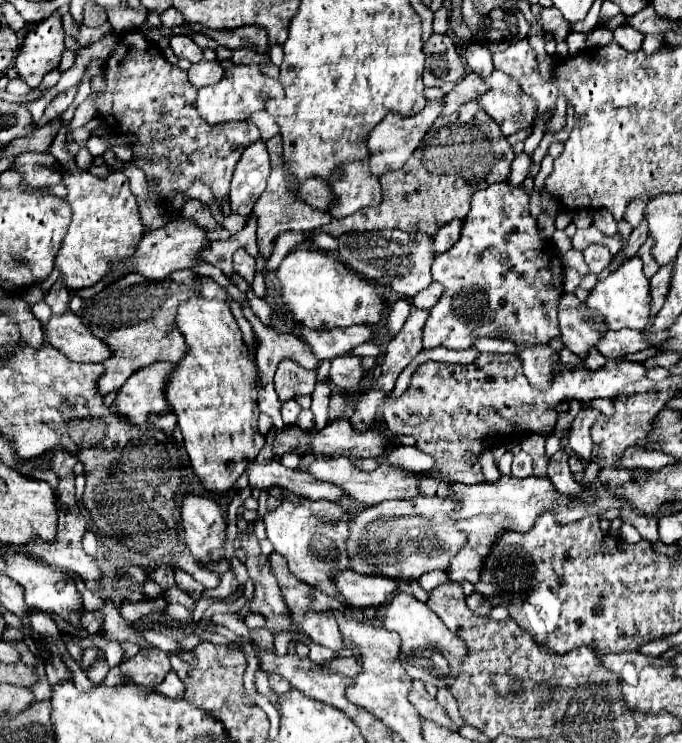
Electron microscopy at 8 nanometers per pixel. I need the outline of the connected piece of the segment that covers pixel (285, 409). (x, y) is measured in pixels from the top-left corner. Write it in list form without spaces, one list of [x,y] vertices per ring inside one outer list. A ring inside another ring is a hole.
[[[290,398],[290,400],[286,400],[284,404],[282,404],[282,420],[286,422],[286,424],[294,424],[296,422],[296,418],[298,418],[298,414],[300,414],[300,404],[294,400],[294,398]]]

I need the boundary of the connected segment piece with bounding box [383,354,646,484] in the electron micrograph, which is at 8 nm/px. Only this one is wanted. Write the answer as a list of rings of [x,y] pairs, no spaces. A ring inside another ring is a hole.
[[[478,354],[478,358],[472,364],[442,364],[442,362],[424,362],[418,366],[418,370],[412,374],[408,390],[395,400],[385,400],[383,404],[383,421],[387,424],[392,434],[410,434],[416,438],[416,448],[430,454],[434,458],[434,468],[428,476],[440,482],[486,482],[480,466],[480,456],[484,450],[490,448],[490,444],[498,444],[504,438],[520,440],[524,434],[530,436],[538,432],[540,436],[546,436],[552,432],[558,420],[556,406],[562,402],[572,400],[594,400],[594,398],[614,398],[618,392],[622,392],[628,384],[640,380],[646,374],[646,368],[638,362],[628,360],[608,360],[604,368],[590,370],[586,366],[568,368],[562,362],[558,362],[558,372],[554,376],[554,382],[548,390],[540,392],[534,388],[528,378],[522,372],[520,360],[514,354]],[[466,454],[474,456],[474,462],[468,464],[464,460]]]

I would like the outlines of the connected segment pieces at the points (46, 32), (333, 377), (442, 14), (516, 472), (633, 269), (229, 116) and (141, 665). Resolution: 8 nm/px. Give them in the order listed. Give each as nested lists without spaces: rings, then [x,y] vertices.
[[[50,14],[24,38],[20,54],[15,58],[15,67],[24,82],[36,88],[50,70],[58,68],[62,52],[64,52],[62,20],[60,14]]]
[[[342,356],[332,362],[328,382],[338,388],[354,390],[364,376],[366,370],[360,366],[360,356]]]
[[[444,6],[434,12],[434,32],[436,34],[448,32],[448,10]]]
[[[520,452],[514,456],[514,464],[512,464],[512,476],[518,476],[518,478],[526,478],[534,472],[532,468],[532,458],[526,454],[526,452]]]
[[[638,256],[626,260],[616,272],[612,272],[606,280],[598,282],[588,298],[586,298],[586,306],[590,310],[596,310],[604,316],[606,324],[610,326],[610,330],[618,330],[618,328],[632,328],[632,330],[644,330],[646,320],[650,316],[650,286],[648,286],[648,278],[642,272],[642,260]]]
[[[256,64],[254,66],[232,66],[226,70],[224,78],[218,84],[198,90],[196,108],[198,108],[198,114],[212,126],[226,124],[226,122],[244,122],[250,118],[252,112],[264,110],[266,100],[278,96],[280,92],[282,90],[280,90],[278,80],[260,76],[260,70]]]
[[[148,648],[148,650],[140,650],[132,658],[126,658],[120,664],[120,668],[126,676],[130,676],[130,682],[154,688],[170,672],[170,662],[166,652],[158,648]]]

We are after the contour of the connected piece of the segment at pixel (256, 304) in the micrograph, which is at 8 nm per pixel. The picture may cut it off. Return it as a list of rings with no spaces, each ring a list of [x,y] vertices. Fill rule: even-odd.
[[[250,284],[250,290],[248,290],[248,294],[246,294],[246,298],[248,298],[248,302],[250,302],[250,308],[254,310],[254,314],[266,324],[266,326],[270,326],[272,324],[272,308],[268,306],[268,302],[264,302],[262,298],[258,298],[256,294],[254,294],[254,288],[252,288],[252,284]]]

